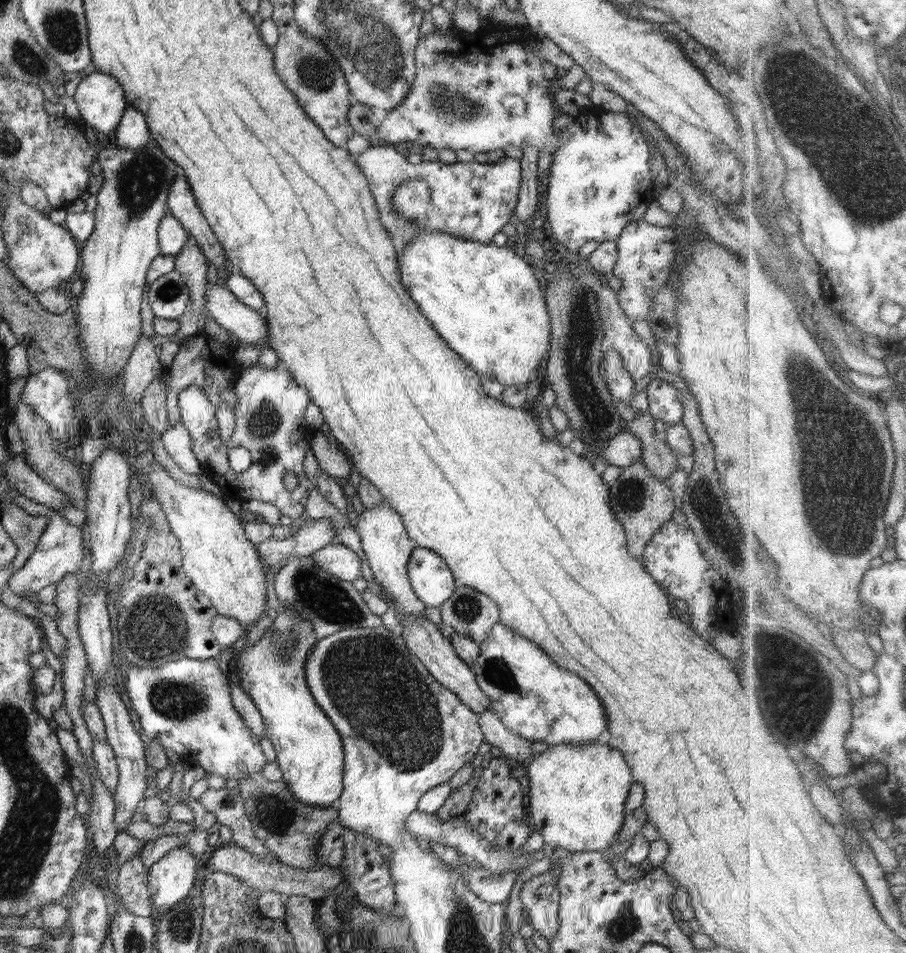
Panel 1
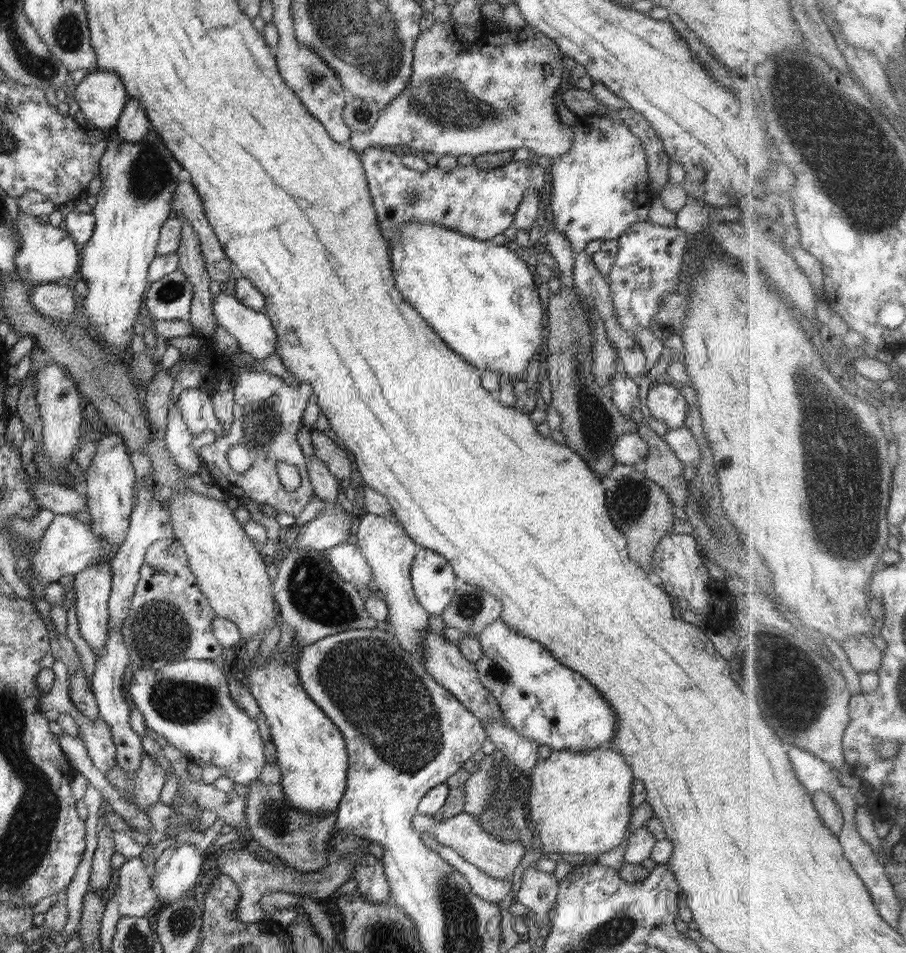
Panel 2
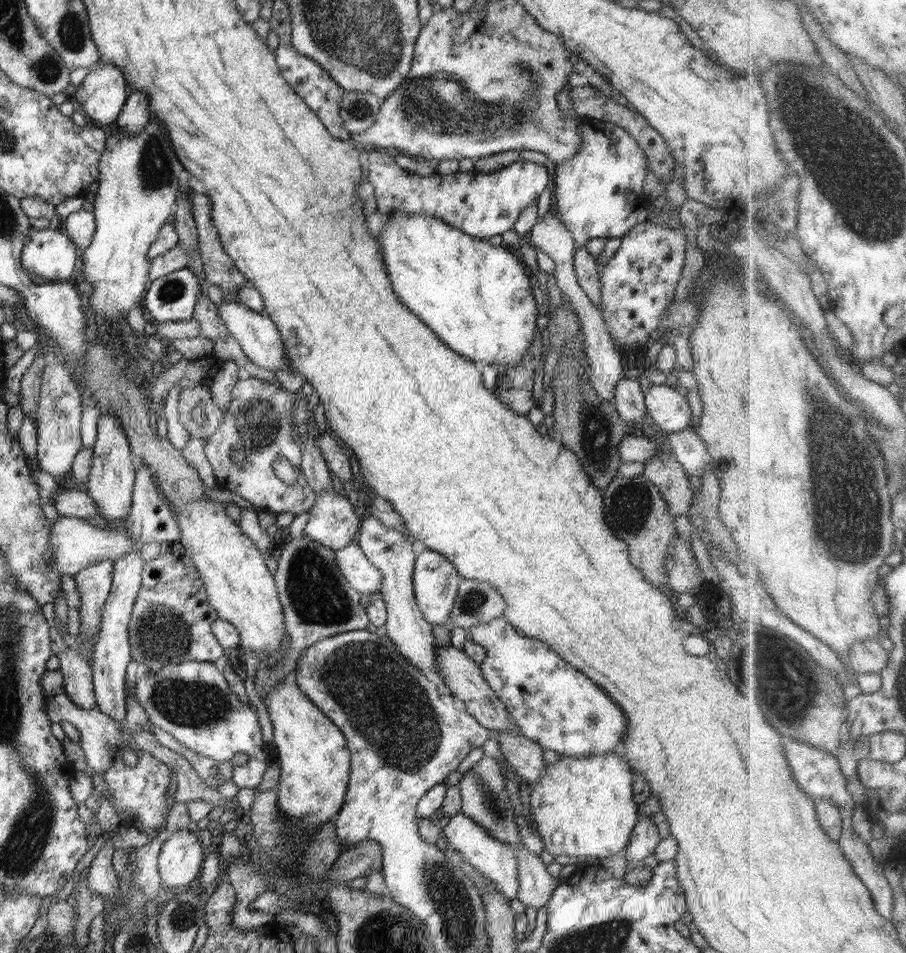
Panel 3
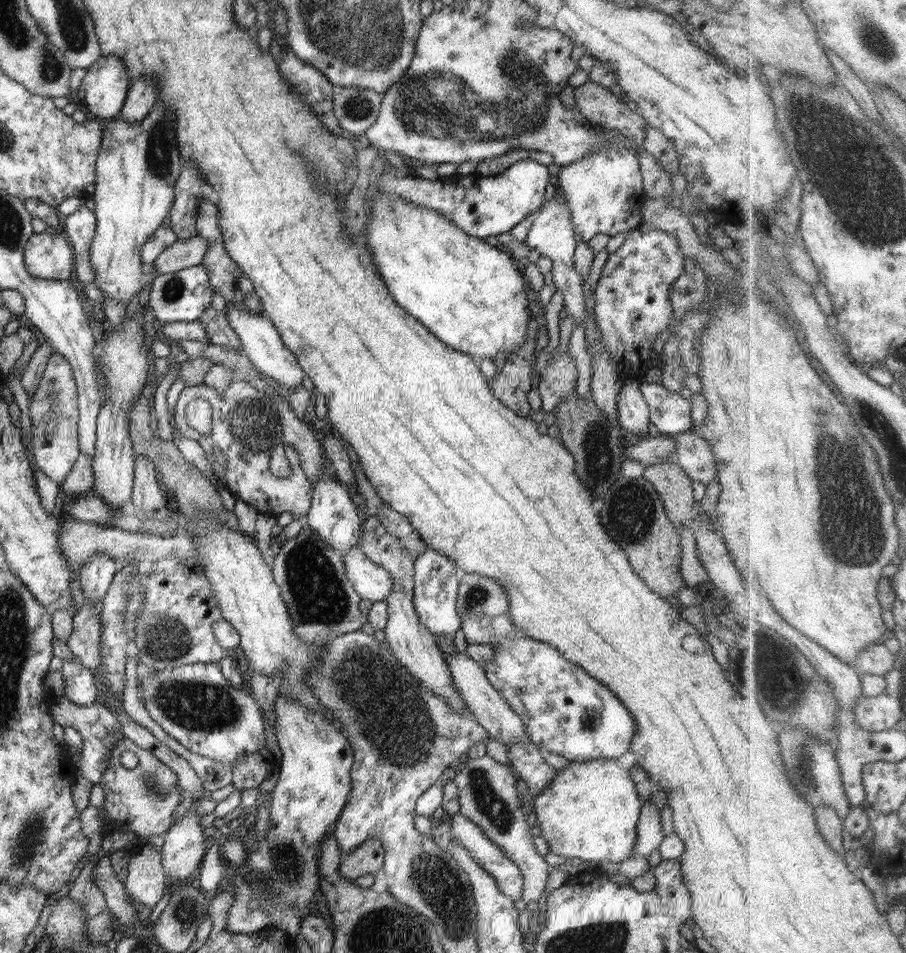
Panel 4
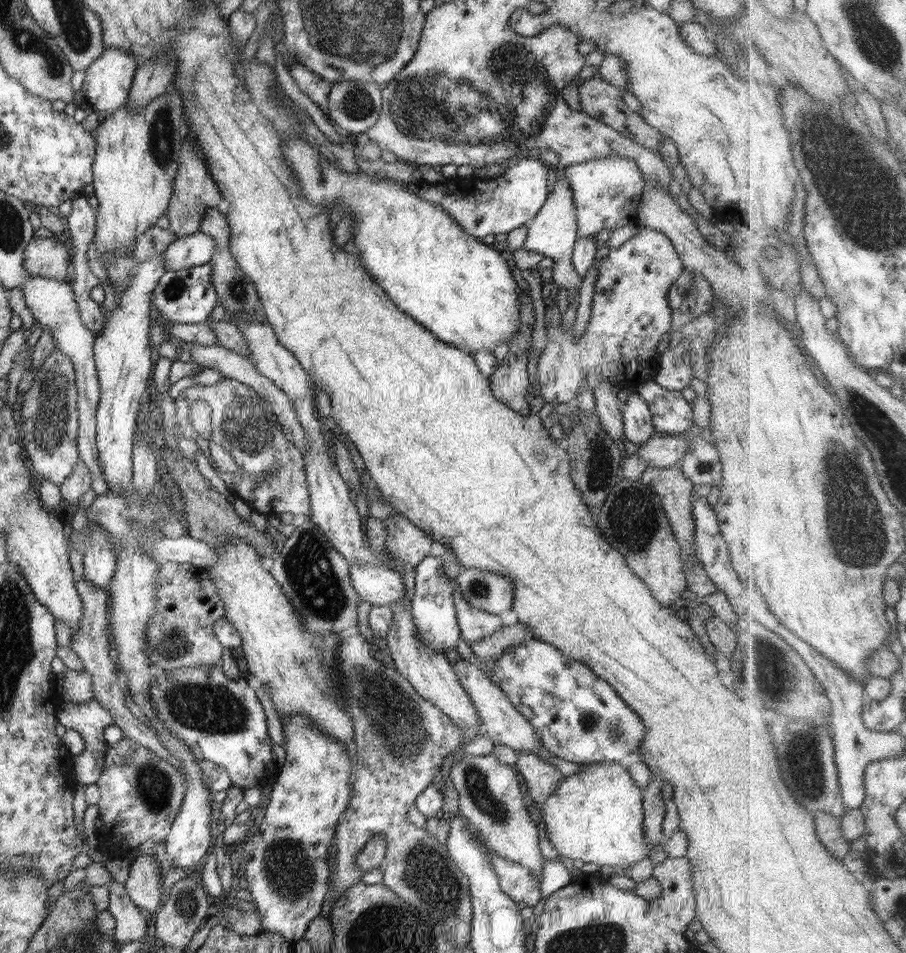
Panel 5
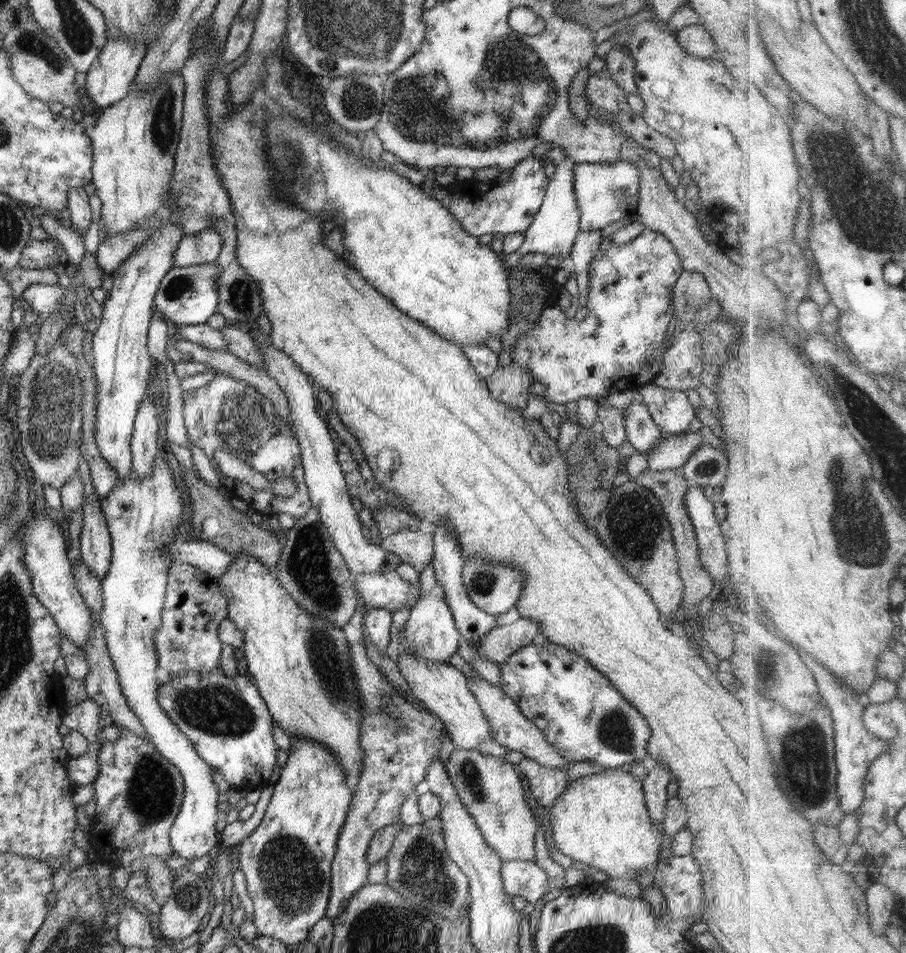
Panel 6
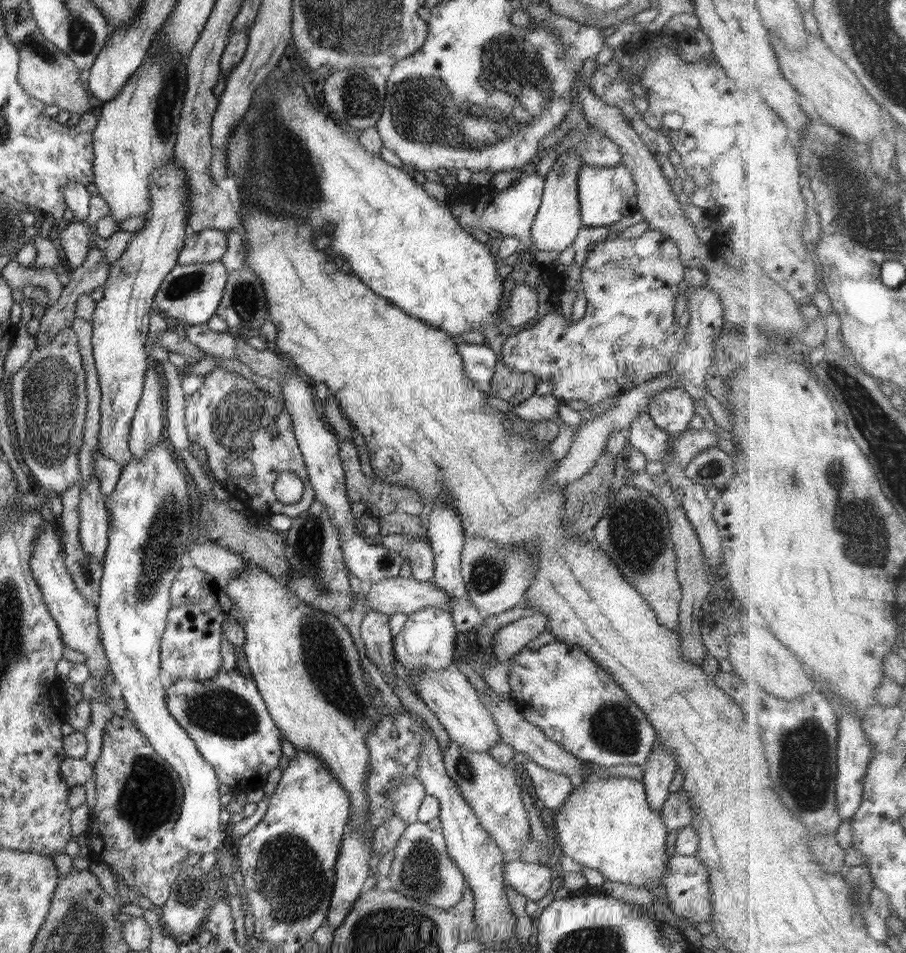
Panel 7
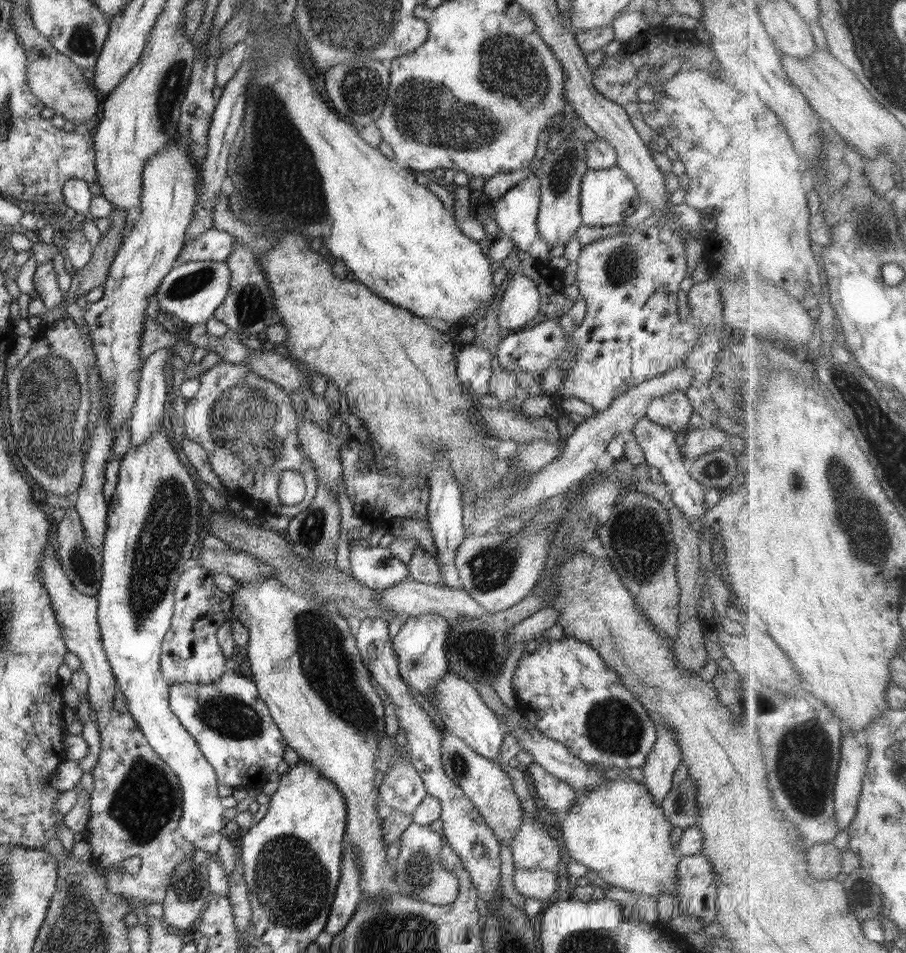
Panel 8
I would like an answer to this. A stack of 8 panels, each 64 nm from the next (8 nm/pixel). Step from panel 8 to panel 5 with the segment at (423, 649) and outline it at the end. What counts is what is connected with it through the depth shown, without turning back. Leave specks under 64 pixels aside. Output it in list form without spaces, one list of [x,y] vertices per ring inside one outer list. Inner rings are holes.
[[[428,554],[418,566],[414,567],[415,575],[415,592],[412,598],[412,622],[416,632],[420,632],[420,640],[424,646],[432,648],[434,652],[456,649],[456,644],[460,640],[461,630],[458,626],[456,616],[456,606],[454,606],[454,582],[448,580],[442,560],[436,555]]]

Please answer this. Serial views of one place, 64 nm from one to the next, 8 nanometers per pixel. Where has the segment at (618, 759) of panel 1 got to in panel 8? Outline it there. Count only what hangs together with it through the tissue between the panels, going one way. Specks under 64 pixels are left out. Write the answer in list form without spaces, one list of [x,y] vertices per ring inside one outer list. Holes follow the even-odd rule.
[[[619,776],[594,791],[579,793],[570,810],[560,816],[560,826],[570,857],[596,872],[605,883],[656,899],[660,894],[674,895],[676,864],[682,857],[672,846],[672,823],[646,786]]]

